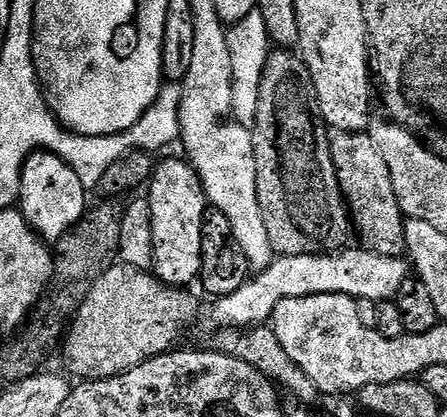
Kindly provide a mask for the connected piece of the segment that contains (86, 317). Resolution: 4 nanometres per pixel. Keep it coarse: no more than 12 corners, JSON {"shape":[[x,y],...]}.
{"shape":[[110,267],[62,340],[108,379],[172,350],[199,311],[147,269]]}

